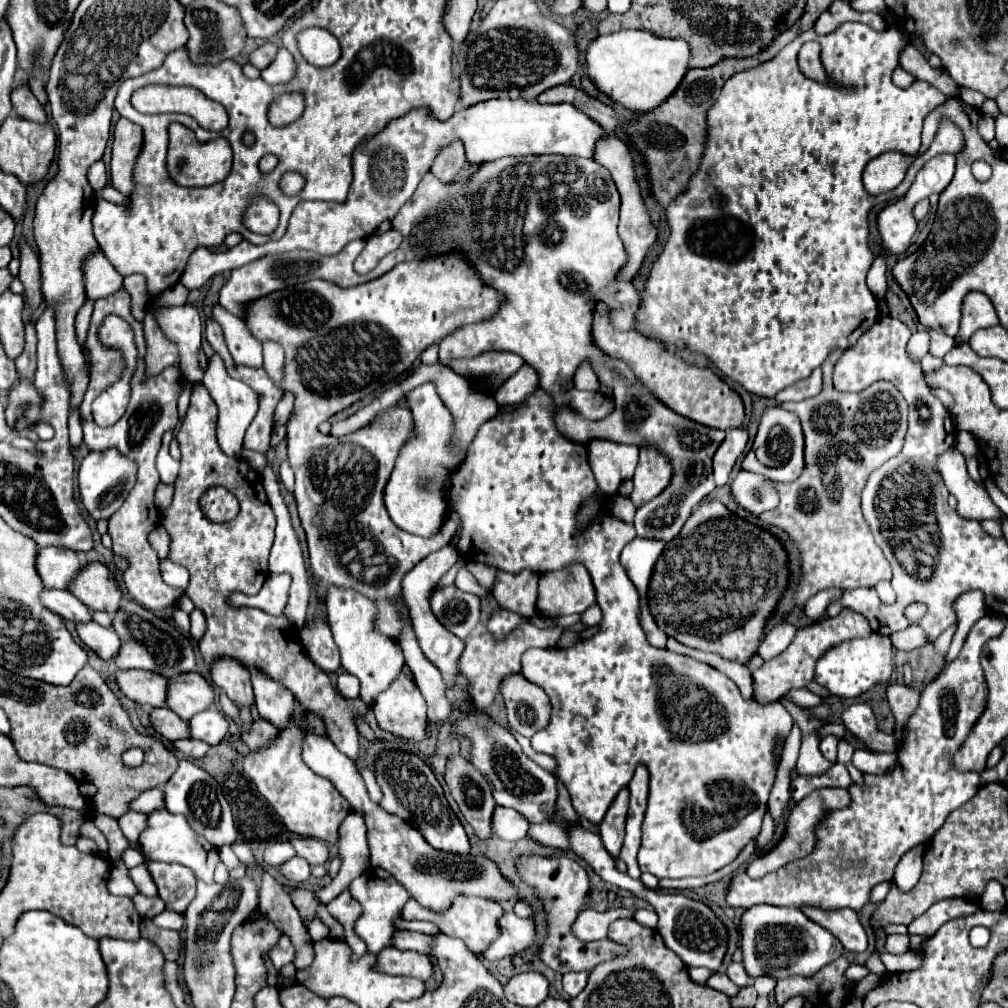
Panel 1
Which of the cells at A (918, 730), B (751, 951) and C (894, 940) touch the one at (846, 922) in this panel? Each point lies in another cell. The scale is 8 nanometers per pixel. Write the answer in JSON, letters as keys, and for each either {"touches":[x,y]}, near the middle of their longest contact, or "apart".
{"A":{"touches":[829,909]},"B":{"touches":[823,927]},"C":"apart"}

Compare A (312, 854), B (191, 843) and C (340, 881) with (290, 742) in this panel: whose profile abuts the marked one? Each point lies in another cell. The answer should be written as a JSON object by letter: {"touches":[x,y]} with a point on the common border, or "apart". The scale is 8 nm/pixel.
{"A":{"touches":[313,838]},"B":"apart","C":{"touches":[339,826]}}

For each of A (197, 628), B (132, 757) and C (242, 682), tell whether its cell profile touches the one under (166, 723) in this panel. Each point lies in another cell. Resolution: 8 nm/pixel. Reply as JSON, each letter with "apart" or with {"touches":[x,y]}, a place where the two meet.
{"A":"apart","B":"apart","C":"apart"}

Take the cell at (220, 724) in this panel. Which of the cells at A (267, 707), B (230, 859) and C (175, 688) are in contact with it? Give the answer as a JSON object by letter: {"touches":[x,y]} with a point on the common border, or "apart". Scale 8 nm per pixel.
{"A":"apart","B":"apart","C":{"touches":[198,712]}}

